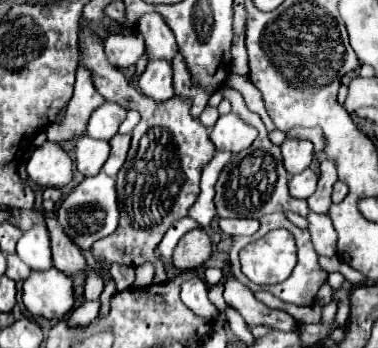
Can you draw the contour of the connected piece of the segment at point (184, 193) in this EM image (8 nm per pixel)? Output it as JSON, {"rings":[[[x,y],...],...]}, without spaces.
{"rings":[[[83,22],[79,26],[79,50],[83,54],[83,66],[91,70],[91,80],[95,82],[99,94],[107,102],[117,102],[119,106],[137,110],[141,114],[141,122],[133,130],[129,158],[121,166],[115,184],[119,226],[111,236],[95,242],[91,254],[99,262],[103,278],[109,278],[109,266],[115,262],[131,268],[151,262],[155,266],[155,282],[161,284],[167,280],[167,274],[163,260],[155,254],[155,248],[169,226],[175,220],[187,216],[189,208],[195,204],[199,196],[201,172],[213,158],[215,146],[209,140],[207,128],[201,126],[197,118],[191,118],[187,100],[177,96],[159,104],[147,100],[117,68],[107,62],[103,40],[89,26],[83,26]]]}

